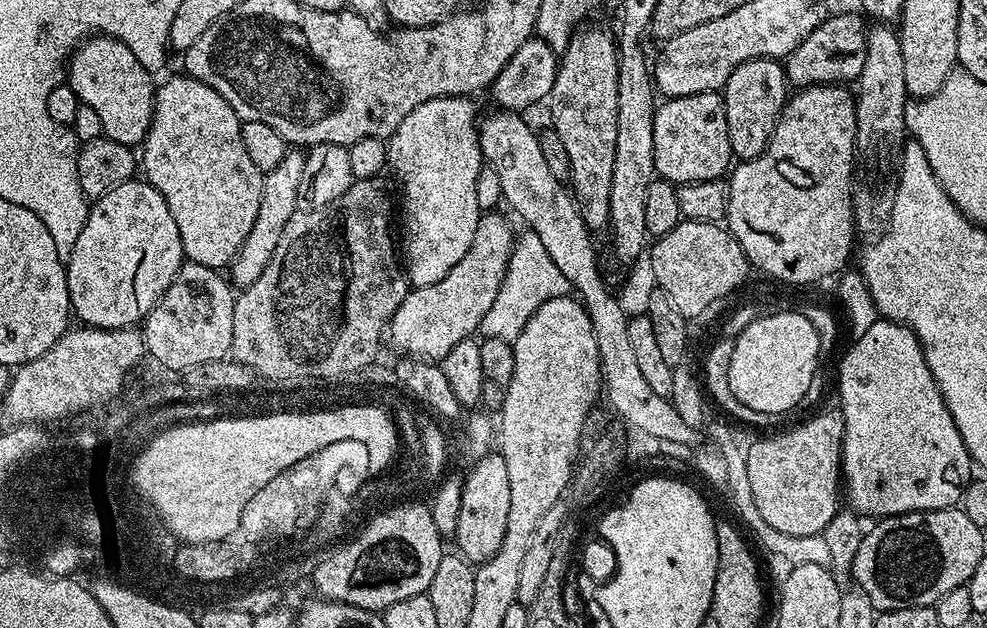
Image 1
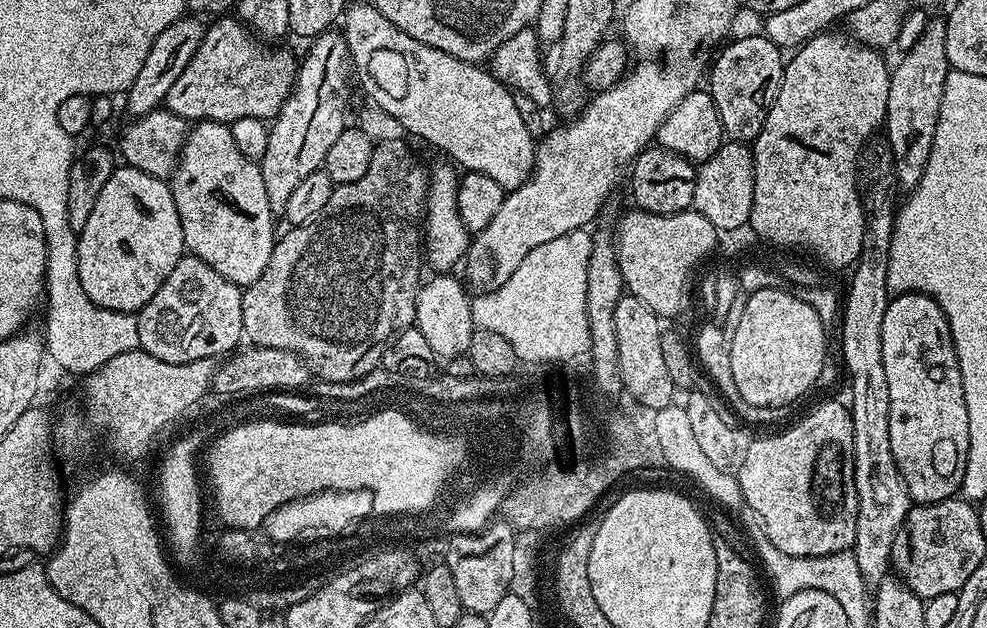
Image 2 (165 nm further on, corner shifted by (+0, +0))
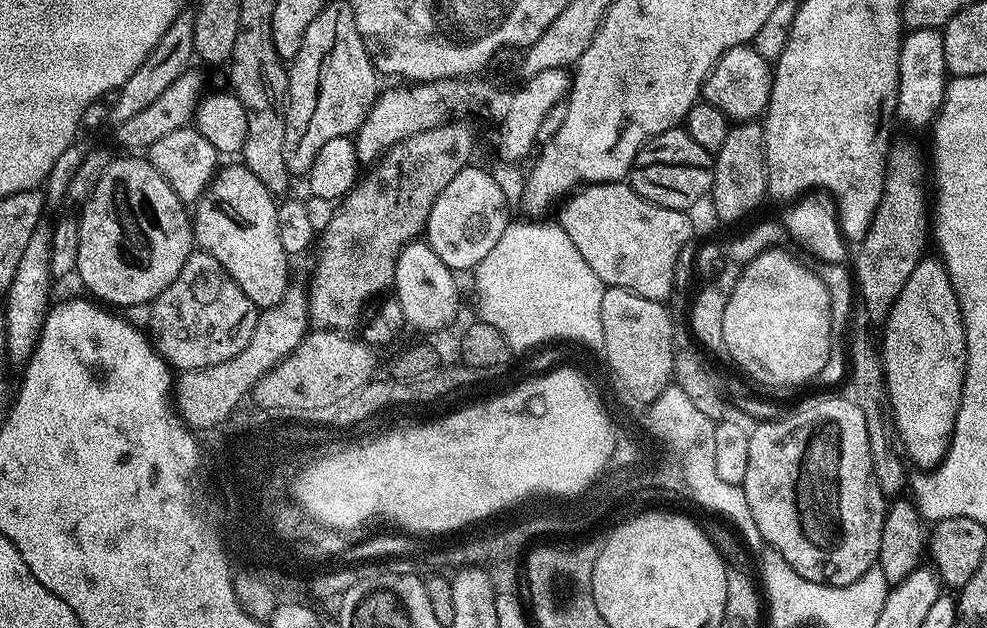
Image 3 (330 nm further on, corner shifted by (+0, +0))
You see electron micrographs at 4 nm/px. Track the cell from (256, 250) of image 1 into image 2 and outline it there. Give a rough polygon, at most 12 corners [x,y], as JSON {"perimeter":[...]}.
{"perimeter":[[343,31],[307,46],[258,162],[273,214],[349,127]]}

